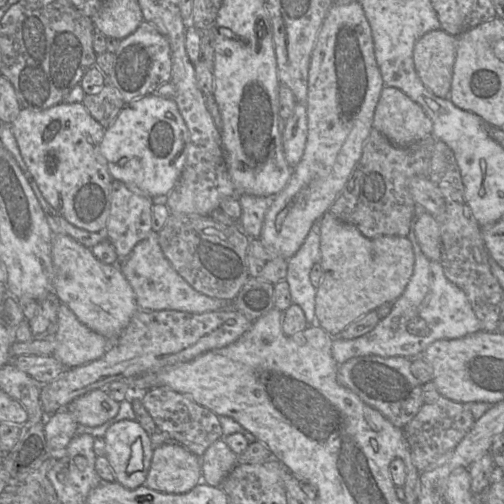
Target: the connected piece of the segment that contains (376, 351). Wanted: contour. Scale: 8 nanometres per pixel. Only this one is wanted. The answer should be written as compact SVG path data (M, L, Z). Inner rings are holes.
M415 204L409 233L406 236L412 245L414 268L404 292L392 303L390 313L380 319L369 333L351 340L344 340L339 336L333 338L332 356L338 365L351 358L370 355L413 359L421 356L436 340L458 339L481 331L480 323L465 293L445 277L440 261L428 259L417 243L414 226L423 212L425 209Z

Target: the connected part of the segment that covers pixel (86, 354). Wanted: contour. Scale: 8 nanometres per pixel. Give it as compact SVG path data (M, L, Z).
M65 305L58 310L57 342L53 356L66 368L85 365L101 358L111 345L104 336L81 323Z

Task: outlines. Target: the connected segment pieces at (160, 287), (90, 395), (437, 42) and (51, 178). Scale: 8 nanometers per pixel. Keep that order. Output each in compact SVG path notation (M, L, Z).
M152 230L133 248L128 257L118 263L120 271L135 293L138 308L145 311L205 313L231 307L232 302L211 298L196 291L177 273L161 250L158 233Z
M94 389L74 399L66 409L79 425L98 427L114 418L120 403L113 400L106 389Z
M431 30L413 48L413 61L423 84L436 96L448 98L456 57L457 37L444 30Z
M65 102L40 112L21 109L9 125L21 156L45 200L73 226L88 232L104 233L110 213L110 190L113 181L107 162L100 152L106 129L89 114L82 103Z

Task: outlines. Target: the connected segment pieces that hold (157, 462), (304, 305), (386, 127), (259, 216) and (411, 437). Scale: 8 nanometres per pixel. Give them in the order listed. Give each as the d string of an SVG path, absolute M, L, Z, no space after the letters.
M179 443L153 449L144 485L169 494L184 494L202 481L201 458Z
M315 222L305 241L298 251L288 260L285 281L288 283L291 302L298 305L304 312L307 324L311 324L315 317L315 296L316 289L310 281L310 271L314 264L320 263L320 223Z
M384 86L374 112L373 127L392 144L408 146L432 133L432 122L420 105L395 87Z
M249 194L238 198L241 216L238 220L241 230L250 238L259 238L270 199Z
M440 396L433 404L423 404L415 417L404 427L411 459L419 474L433 468L445 454L452 451L475 423L472 413L463 403Z

